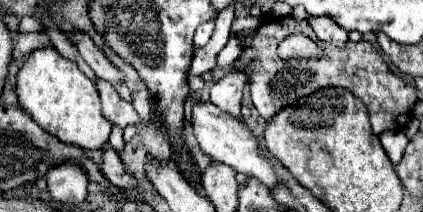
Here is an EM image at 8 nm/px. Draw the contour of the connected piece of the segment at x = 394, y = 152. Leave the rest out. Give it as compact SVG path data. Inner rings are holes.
M383 132L379 136L379 140L381 140L381 144L383 144L383 148L385 148L387 156L389 156L389 160L393 164L397 164L401 160L401 156L403 156L405 146L407 146L407 136L403 132Z

